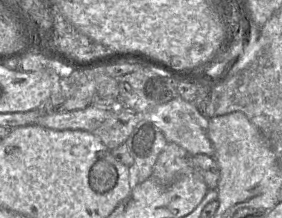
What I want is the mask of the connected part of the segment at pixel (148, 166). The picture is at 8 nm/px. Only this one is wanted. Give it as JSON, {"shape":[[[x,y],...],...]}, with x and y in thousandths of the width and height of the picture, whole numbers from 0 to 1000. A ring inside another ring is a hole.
{"shape":[[[504,541],[486,564],[443,651],[475,729],[475,830],[511,830],[539,807],[553,734],[592,656],[582,615],[528,546]]]}

